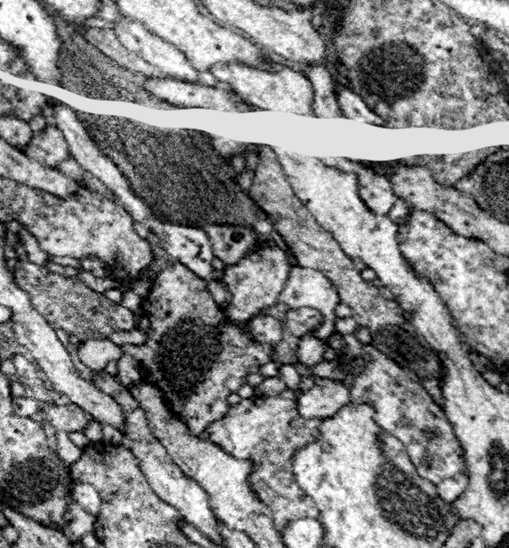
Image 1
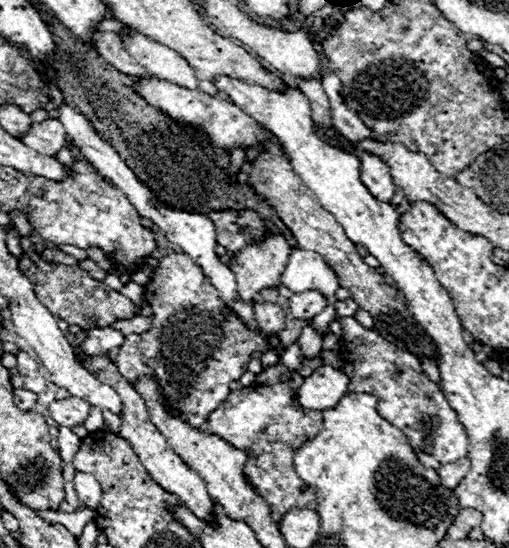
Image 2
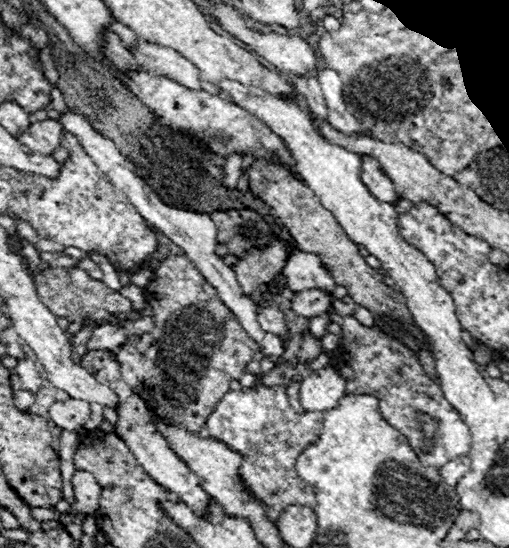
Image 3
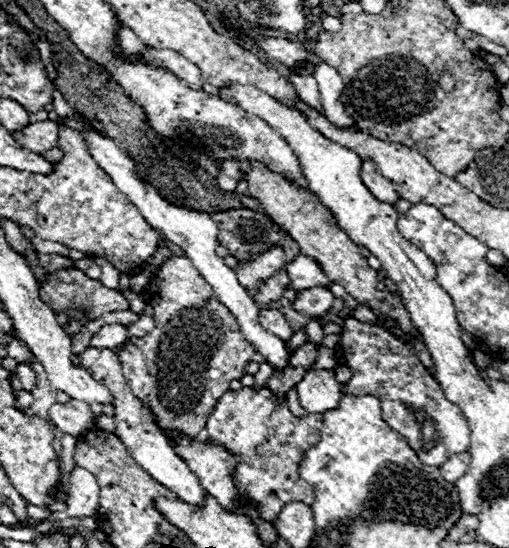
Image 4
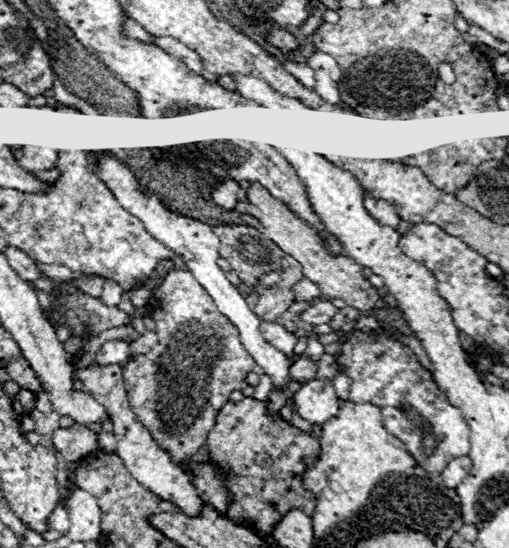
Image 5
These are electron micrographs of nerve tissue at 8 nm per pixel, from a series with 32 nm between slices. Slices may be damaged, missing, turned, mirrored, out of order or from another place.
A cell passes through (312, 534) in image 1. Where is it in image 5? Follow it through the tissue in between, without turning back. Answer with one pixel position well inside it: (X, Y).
(295, 532)

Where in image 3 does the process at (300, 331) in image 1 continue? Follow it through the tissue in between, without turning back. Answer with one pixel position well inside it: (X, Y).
(309, 303)

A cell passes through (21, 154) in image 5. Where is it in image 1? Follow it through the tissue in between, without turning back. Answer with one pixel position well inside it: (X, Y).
(50, 147)

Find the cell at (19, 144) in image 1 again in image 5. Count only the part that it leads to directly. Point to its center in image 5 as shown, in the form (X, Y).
(11, 98)

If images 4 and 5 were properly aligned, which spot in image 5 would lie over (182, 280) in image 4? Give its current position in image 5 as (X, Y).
(183, 291)

